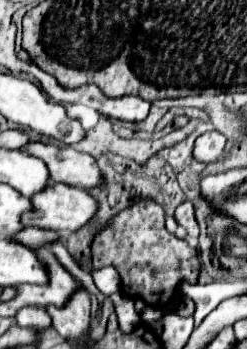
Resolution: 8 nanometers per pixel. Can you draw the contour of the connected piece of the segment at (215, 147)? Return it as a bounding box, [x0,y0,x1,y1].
[193,130,225,164]

